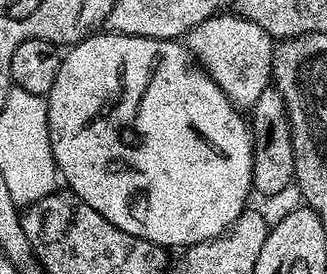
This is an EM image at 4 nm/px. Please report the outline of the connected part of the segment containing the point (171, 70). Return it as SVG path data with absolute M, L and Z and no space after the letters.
M93 33L81 43L63 52L58 77L54 77L54 85L48 94L48 136L54 153L56 170L59 178L66 182L67 190L77 195L90 209L98 209L110 225L122 229L139 239L145 239L165 249L180 247L187 249L195 243L205 243L224 234L236 219L246 210L244 203L248 194L253 194L252 185L252 133L250 123L241 112L218 89L218 85L205 75L203 71L194 69L190 62L188 48L183 42L175 39L151 39L150 37L134 37L115 33Z

